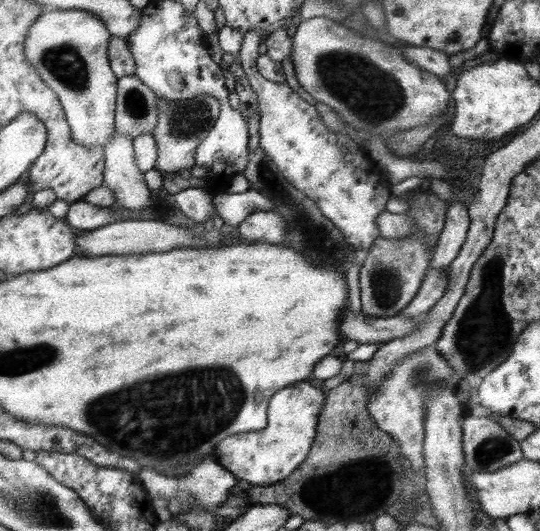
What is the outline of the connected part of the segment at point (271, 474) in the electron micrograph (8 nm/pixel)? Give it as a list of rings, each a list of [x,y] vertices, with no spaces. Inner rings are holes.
[[[304,380],[304,382],[298,381],[292,386],[286,386],[284,390],[276,392],[270,398],[267,425],[262,430],[230,435],[228,438],[224,438],[222,442],[216,444],[216,452],[214,454],[216,454],[218,462],[228,472],[231,472],[237,480],[245,480],[252,485],[269,486],[272,483],[281,481],[308,458],[308,453],[317,433],[319,412],[324,403],[325,394],[320,389],[310,385],[308,380]]]

